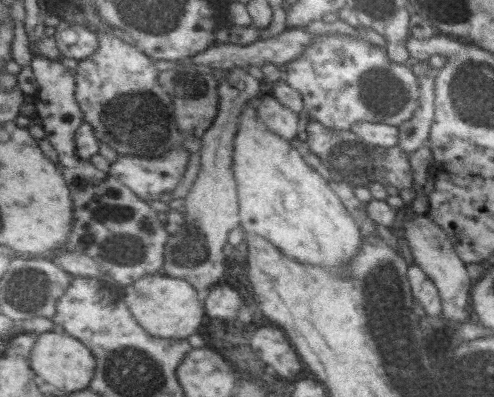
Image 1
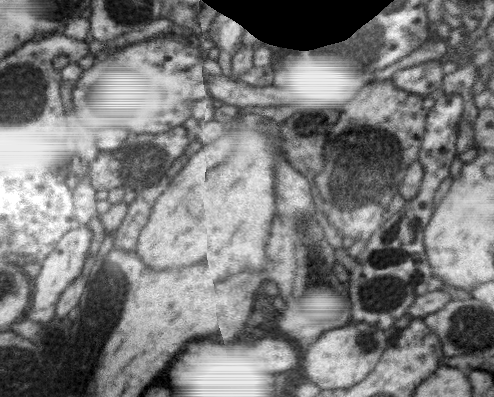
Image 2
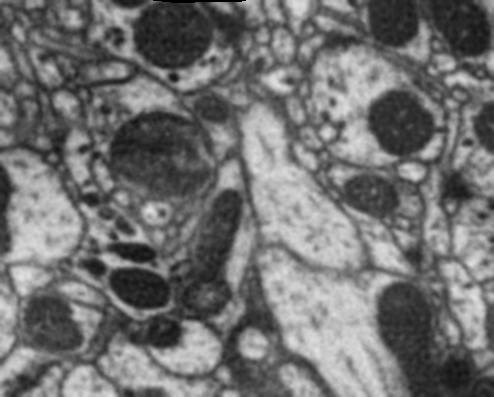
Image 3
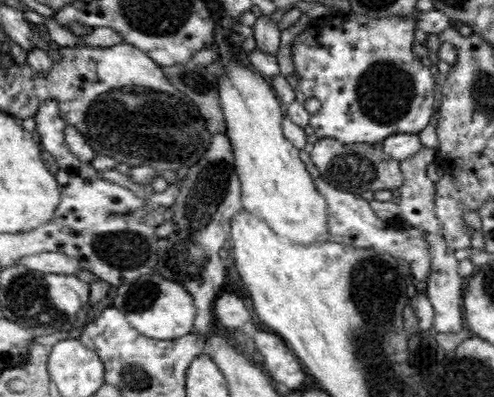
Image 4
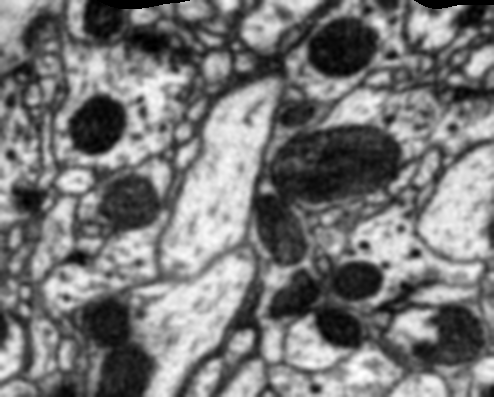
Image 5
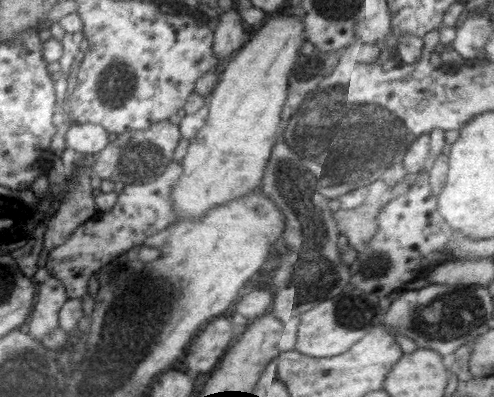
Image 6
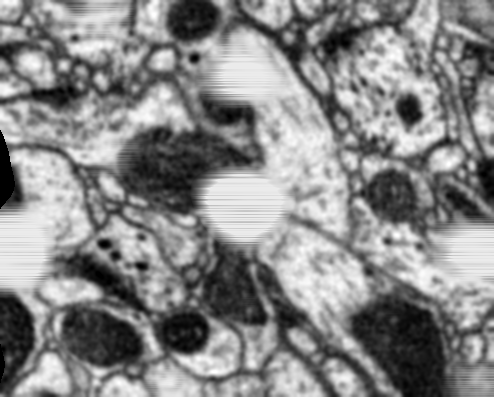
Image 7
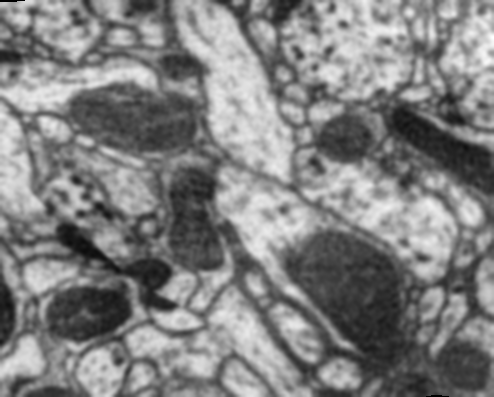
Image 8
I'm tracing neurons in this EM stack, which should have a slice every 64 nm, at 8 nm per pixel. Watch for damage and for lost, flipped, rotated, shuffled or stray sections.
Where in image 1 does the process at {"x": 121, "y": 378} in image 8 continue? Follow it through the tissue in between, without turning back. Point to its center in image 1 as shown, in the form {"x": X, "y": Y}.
{"x": 59, "y": 360}

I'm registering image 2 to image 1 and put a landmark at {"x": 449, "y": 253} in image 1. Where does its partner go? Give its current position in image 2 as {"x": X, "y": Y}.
{"x": 57, "y": 254}

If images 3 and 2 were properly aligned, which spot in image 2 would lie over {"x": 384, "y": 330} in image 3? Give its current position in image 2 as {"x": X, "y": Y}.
{"x": 122, "y": 308}

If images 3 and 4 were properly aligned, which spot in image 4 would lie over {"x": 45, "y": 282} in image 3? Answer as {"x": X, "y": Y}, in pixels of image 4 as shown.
{"x": 23, "y": 256}

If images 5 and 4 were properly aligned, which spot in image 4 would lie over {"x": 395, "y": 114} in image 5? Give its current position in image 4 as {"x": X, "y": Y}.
{"x": 91, "y": 74}

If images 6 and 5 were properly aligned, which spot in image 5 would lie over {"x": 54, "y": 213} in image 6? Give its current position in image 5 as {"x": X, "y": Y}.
{"x": 30, "y": 251}

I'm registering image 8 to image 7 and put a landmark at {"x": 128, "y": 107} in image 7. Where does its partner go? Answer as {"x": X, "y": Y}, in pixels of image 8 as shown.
{"x": 79, "y": 67}

